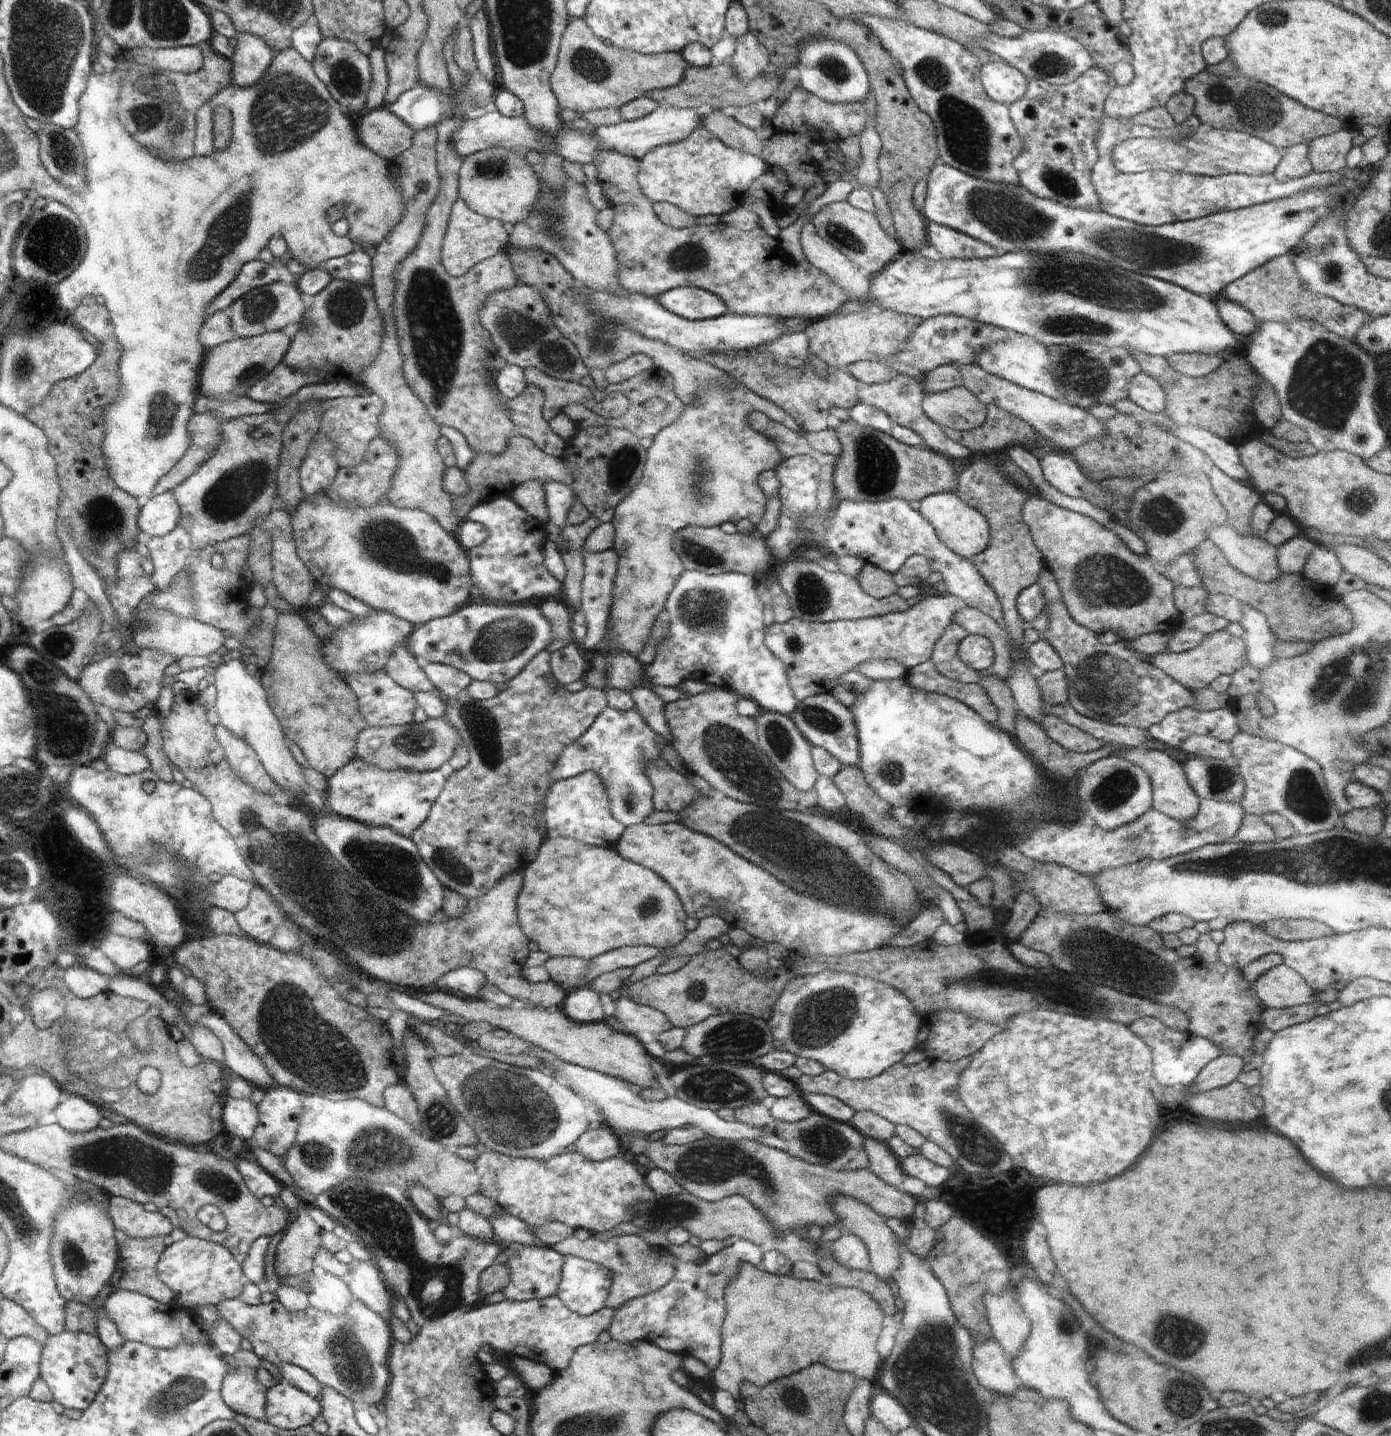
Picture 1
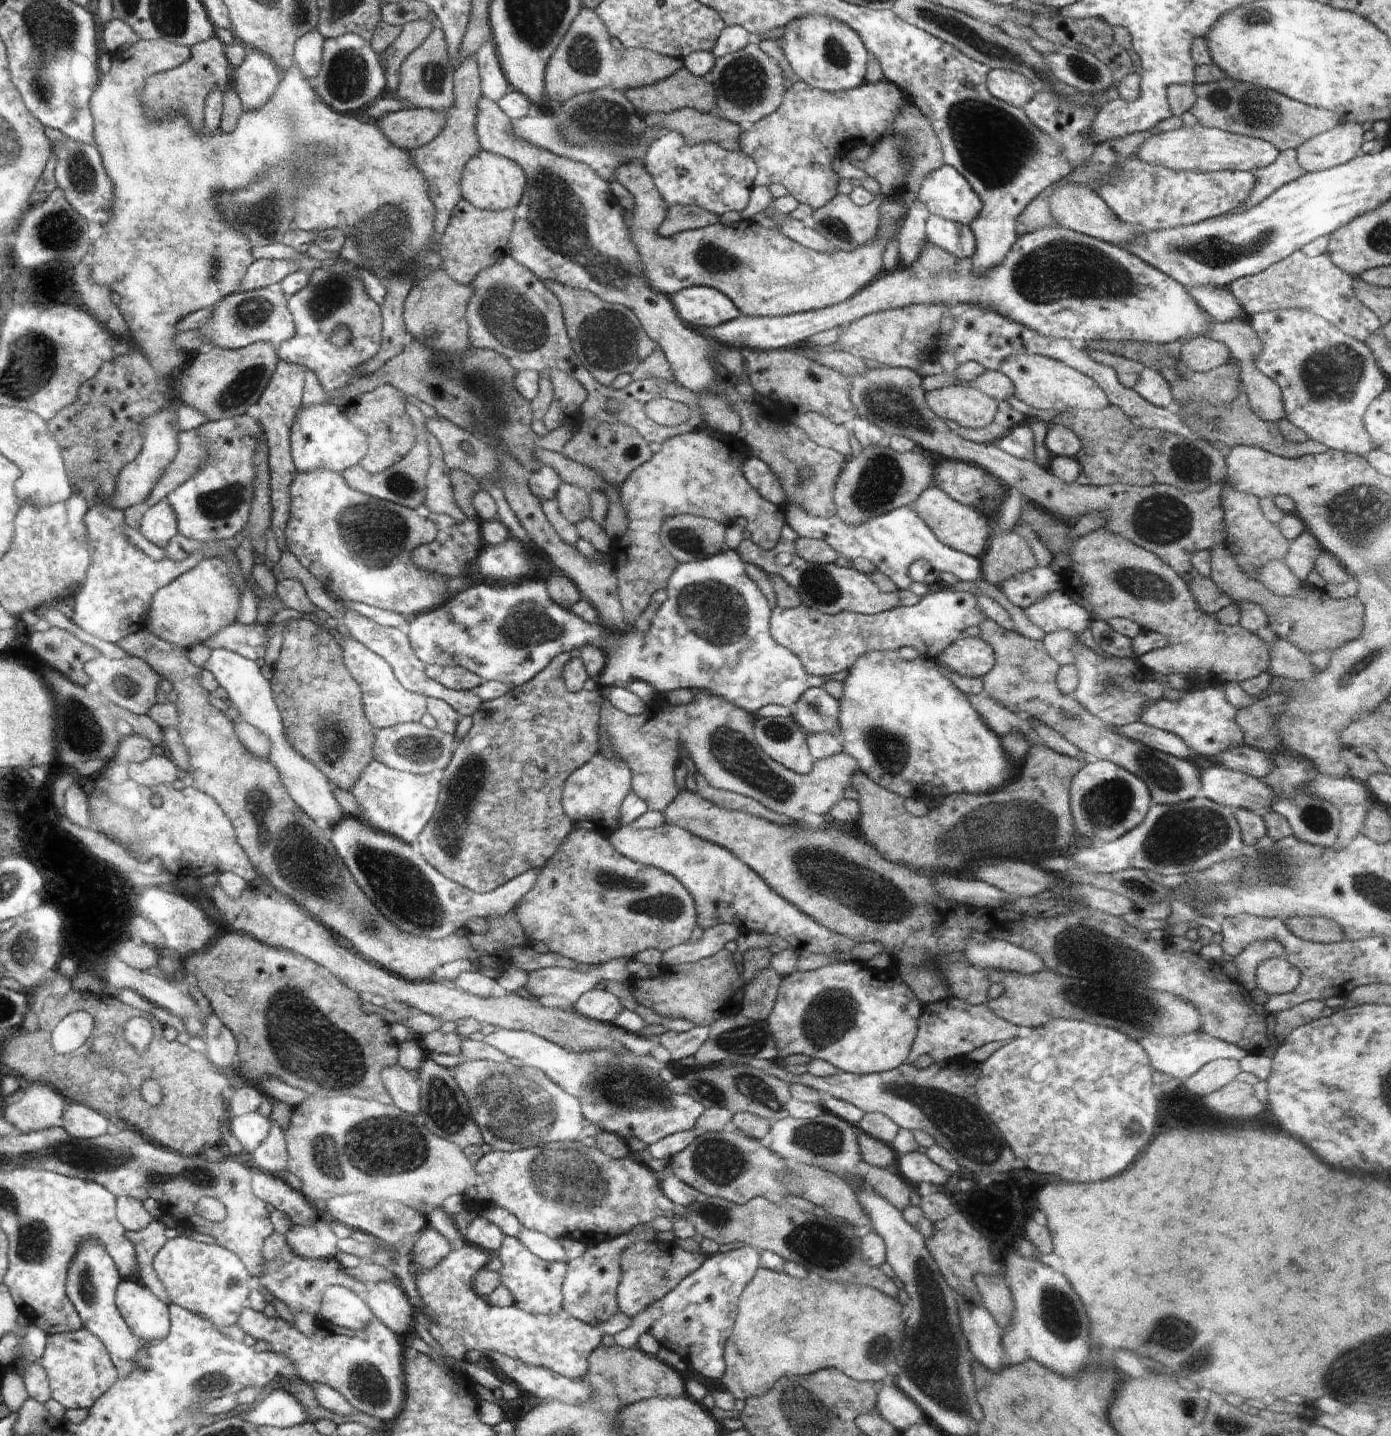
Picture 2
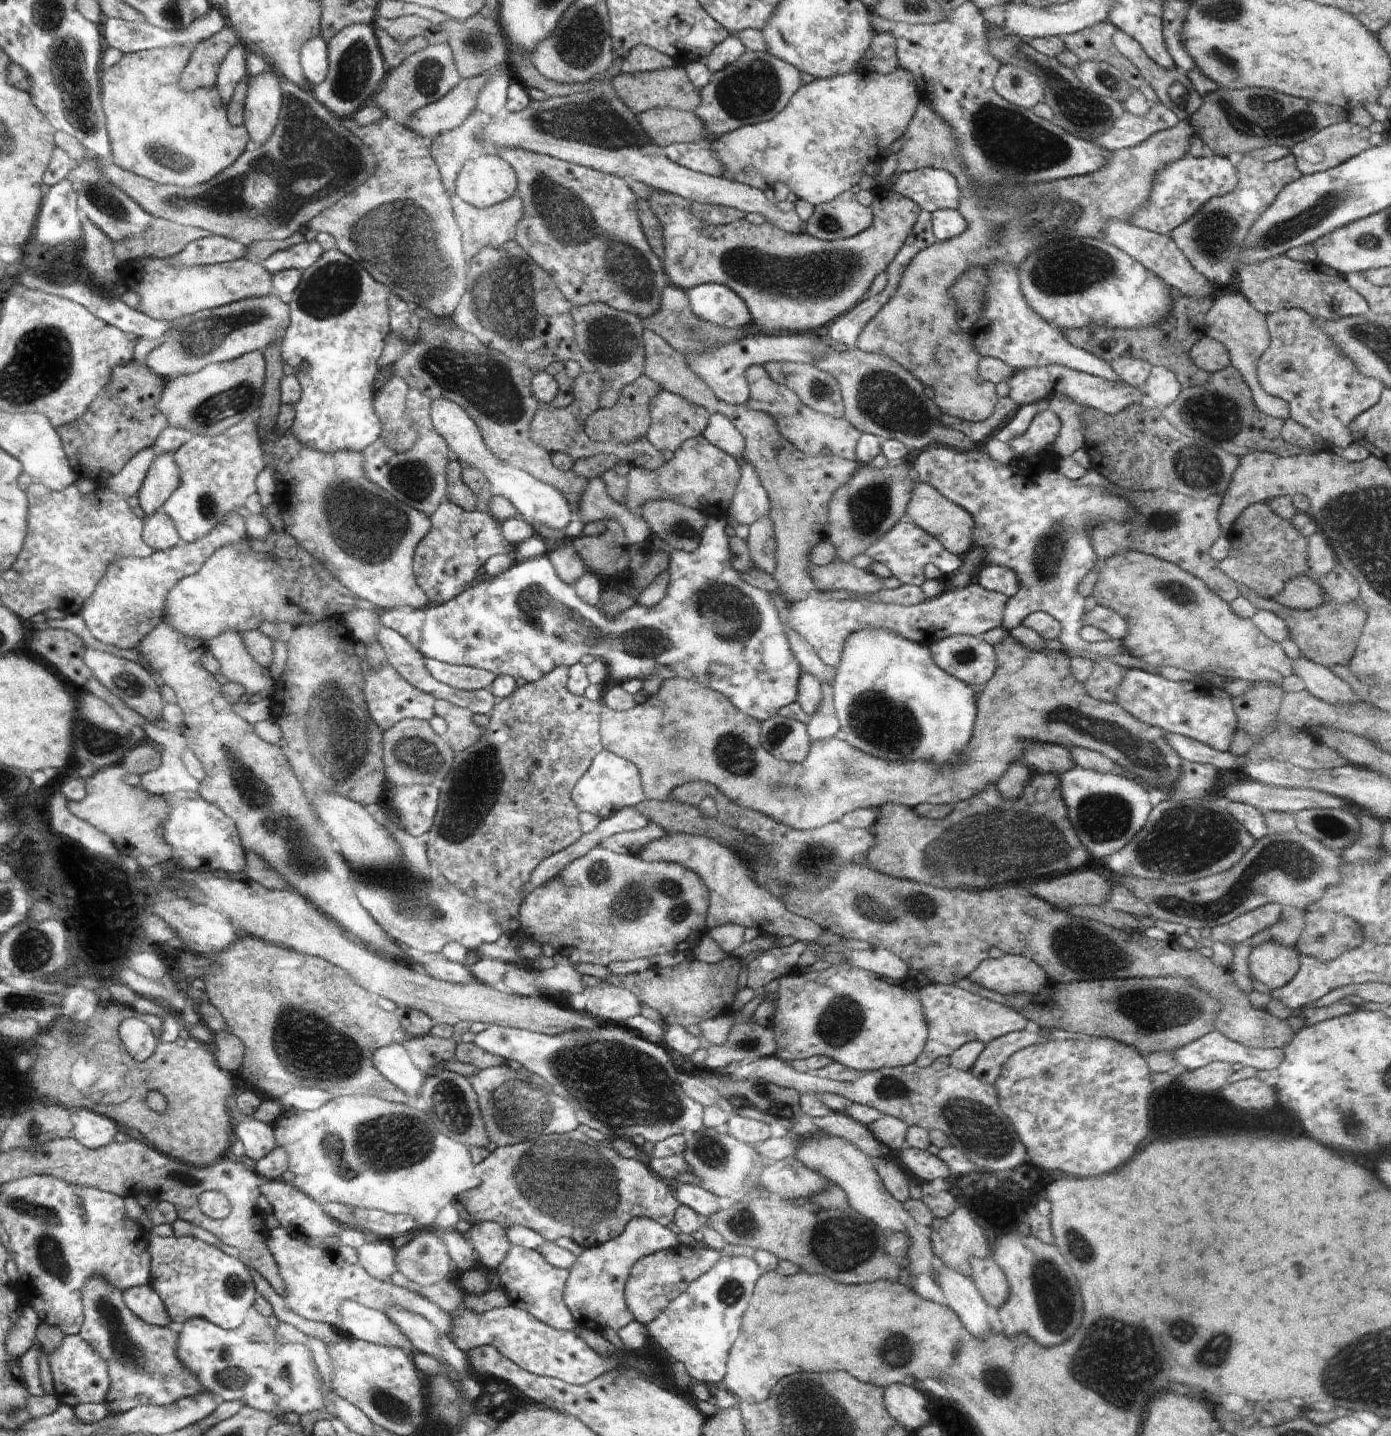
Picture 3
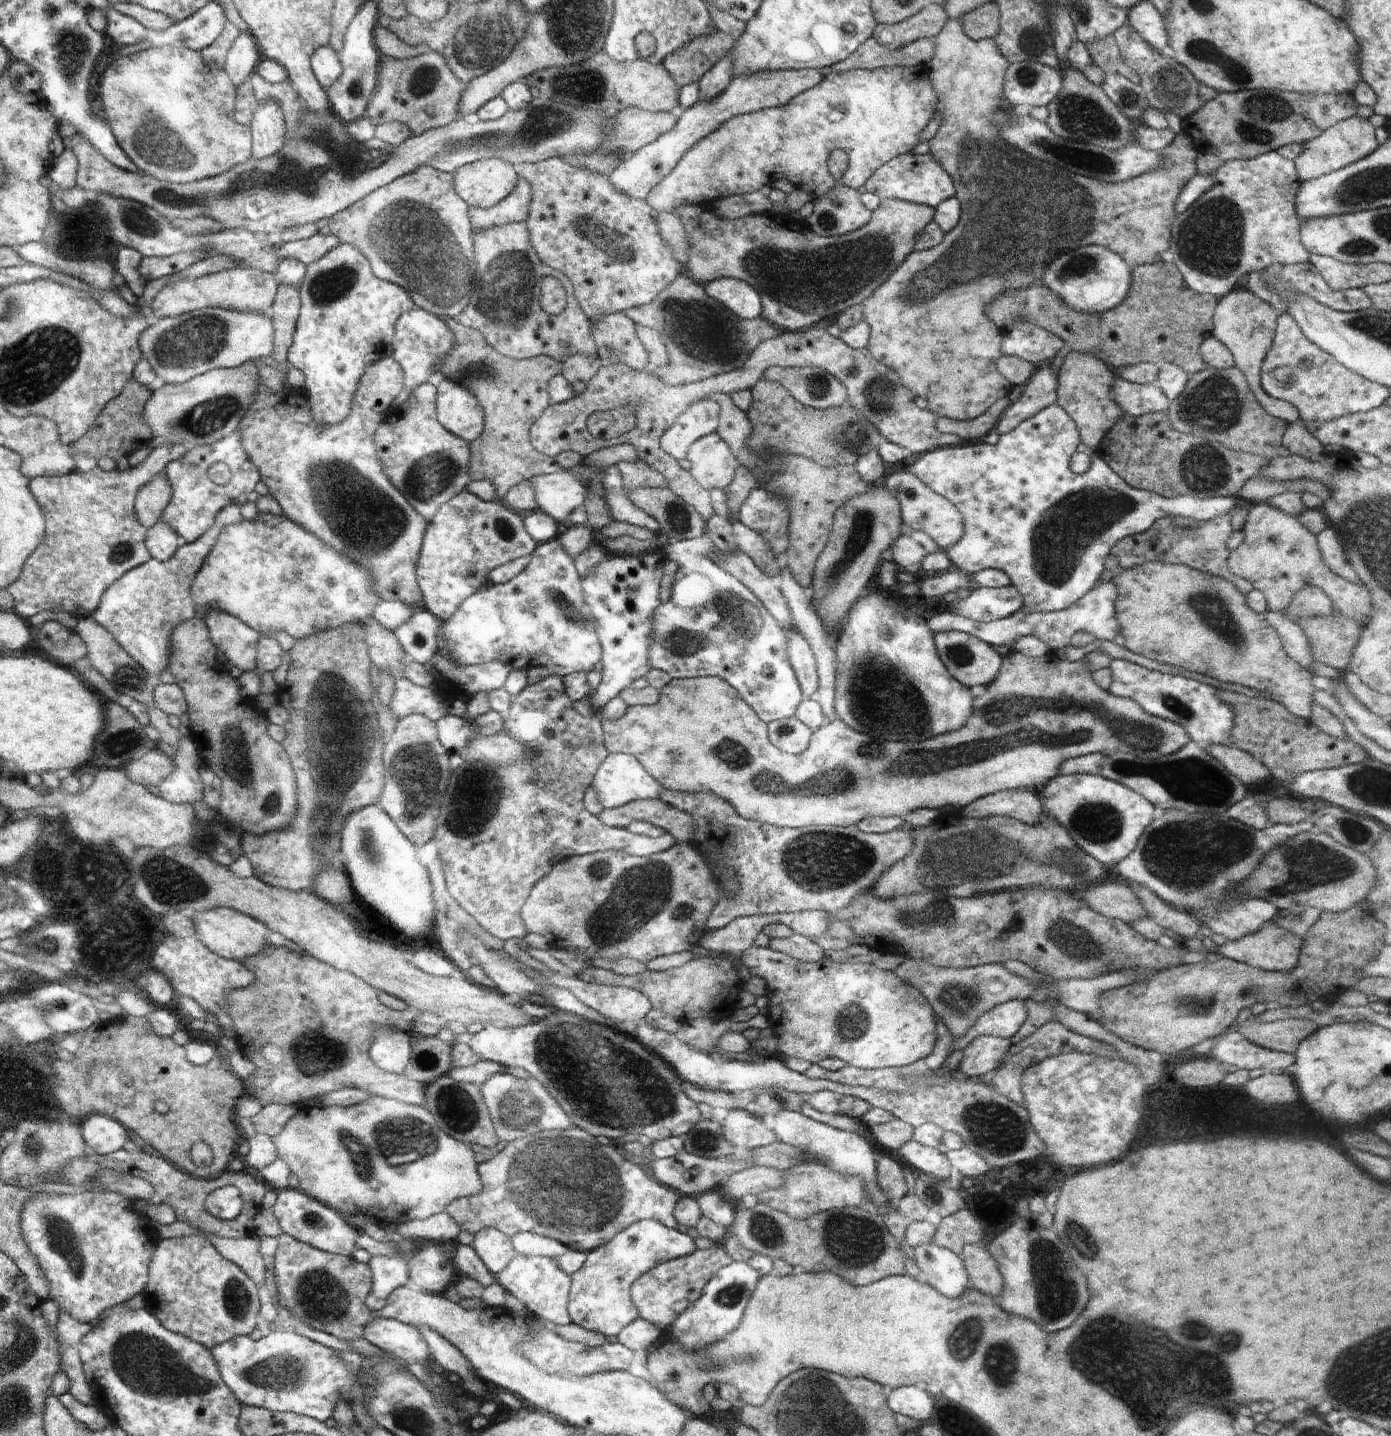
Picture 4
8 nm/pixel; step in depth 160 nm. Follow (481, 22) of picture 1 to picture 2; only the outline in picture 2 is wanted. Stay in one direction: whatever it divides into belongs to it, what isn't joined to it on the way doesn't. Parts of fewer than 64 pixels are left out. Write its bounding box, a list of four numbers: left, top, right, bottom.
[477,42,515,102]

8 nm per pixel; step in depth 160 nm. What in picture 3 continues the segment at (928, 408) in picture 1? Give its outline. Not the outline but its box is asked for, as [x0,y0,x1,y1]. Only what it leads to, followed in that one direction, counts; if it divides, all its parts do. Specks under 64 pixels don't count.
[855,100,1195,422]

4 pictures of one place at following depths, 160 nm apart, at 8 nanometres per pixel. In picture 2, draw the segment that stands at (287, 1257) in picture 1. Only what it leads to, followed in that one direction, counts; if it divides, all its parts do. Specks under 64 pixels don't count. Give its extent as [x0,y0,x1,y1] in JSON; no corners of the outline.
[285,1215,339,1259]

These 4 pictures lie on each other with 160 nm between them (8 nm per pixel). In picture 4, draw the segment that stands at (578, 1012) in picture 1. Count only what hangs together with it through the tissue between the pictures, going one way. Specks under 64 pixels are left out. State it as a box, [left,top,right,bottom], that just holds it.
[598,986,652,1022]

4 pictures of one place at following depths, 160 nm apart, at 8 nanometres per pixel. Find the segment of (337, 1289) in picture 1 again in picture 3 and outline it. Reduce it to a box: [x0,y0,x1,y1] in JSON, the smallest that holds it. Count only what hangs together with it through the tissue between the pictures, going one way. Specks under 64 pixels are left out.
[338,1300,415,1352]

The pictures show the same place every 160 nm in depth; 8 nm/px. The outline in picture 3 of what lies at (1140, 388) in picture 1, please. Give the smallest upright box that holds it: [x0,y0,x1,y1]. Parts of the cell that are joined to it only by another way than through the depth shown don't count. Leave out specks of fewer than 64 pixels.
[1141,365,1183,409]

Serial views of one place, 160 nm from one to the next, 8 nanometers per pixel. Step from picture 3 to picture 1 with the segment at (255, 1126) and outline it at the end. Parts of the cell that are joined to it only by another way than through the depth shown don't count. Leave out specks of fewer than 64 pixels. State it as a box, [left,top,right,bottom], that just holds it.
[222,1096,258,1141]

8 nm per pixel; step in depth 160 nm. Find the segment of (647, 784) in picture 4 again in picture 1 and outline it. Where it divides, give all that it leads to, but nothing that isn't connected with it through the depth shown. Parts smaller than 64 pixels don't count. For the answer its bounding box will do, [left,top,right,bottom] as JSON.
[544,771,625,849]

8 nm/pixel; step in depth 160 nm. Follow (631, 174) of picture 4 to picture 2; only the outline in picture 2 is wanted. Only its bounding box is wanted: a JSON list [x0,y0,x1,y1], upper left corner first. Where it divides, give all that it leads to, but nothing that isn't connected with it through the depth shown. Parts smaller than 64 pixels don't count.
[703,38,787,127]

